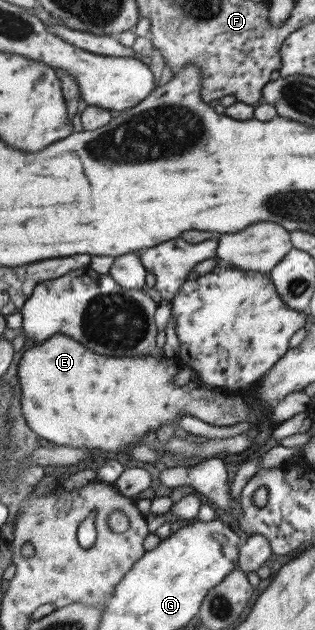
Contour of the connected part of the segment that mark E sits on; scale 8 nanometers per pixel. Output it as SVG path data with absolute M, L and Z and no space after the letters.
M56 333L43 343L34 344L25 350L20 358L17 379L20 385L21 411L27 427L51 443L86 447L89 450L99 449L107 453L125 452L136 445L142 435L152 433L160 425L173 425L177 429L182 413L214 426L230 426L240 421L256 422L252 410L247 408L239 394L212 390L197 381L175 387L171 380L178 370L173 358L166 358L162 353L107 357L93 353L67 335Z

